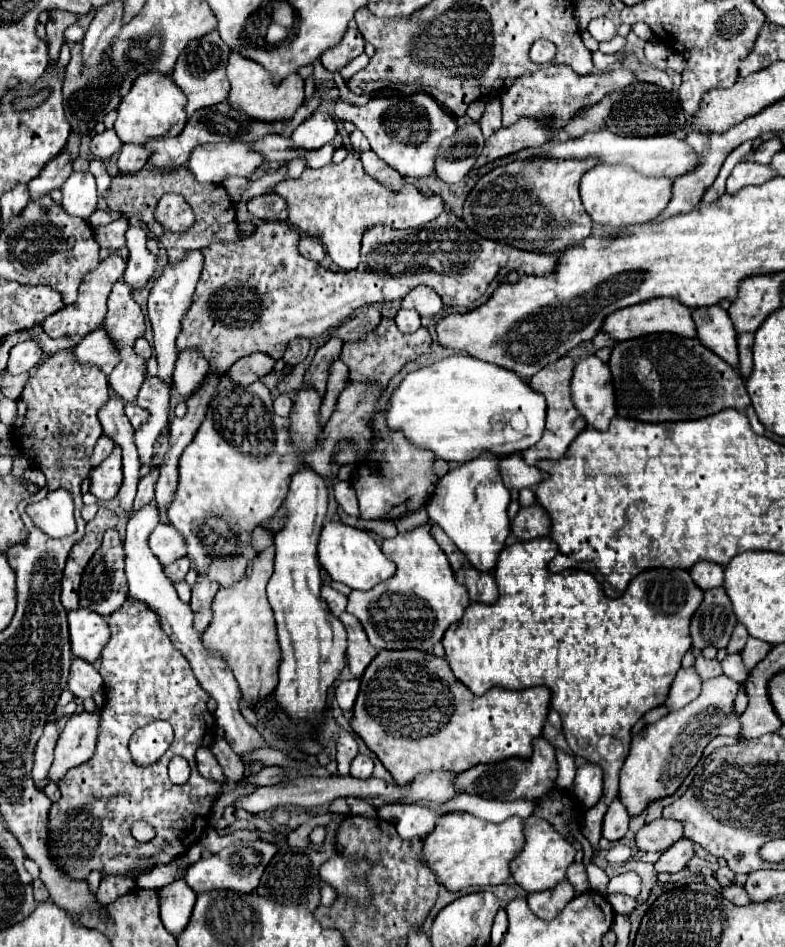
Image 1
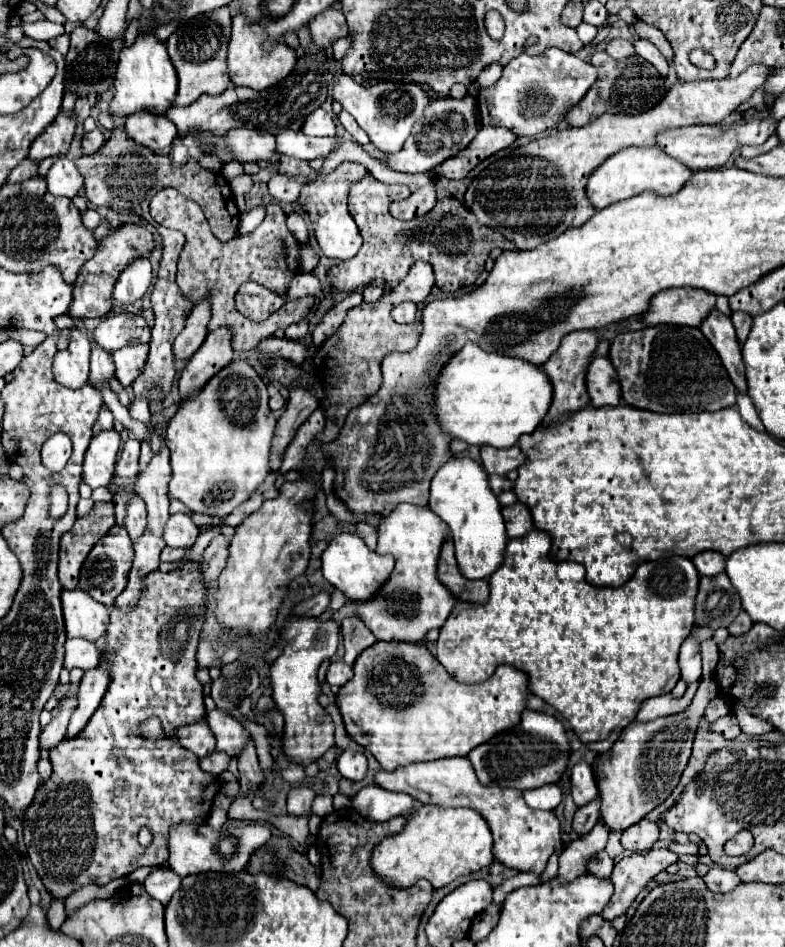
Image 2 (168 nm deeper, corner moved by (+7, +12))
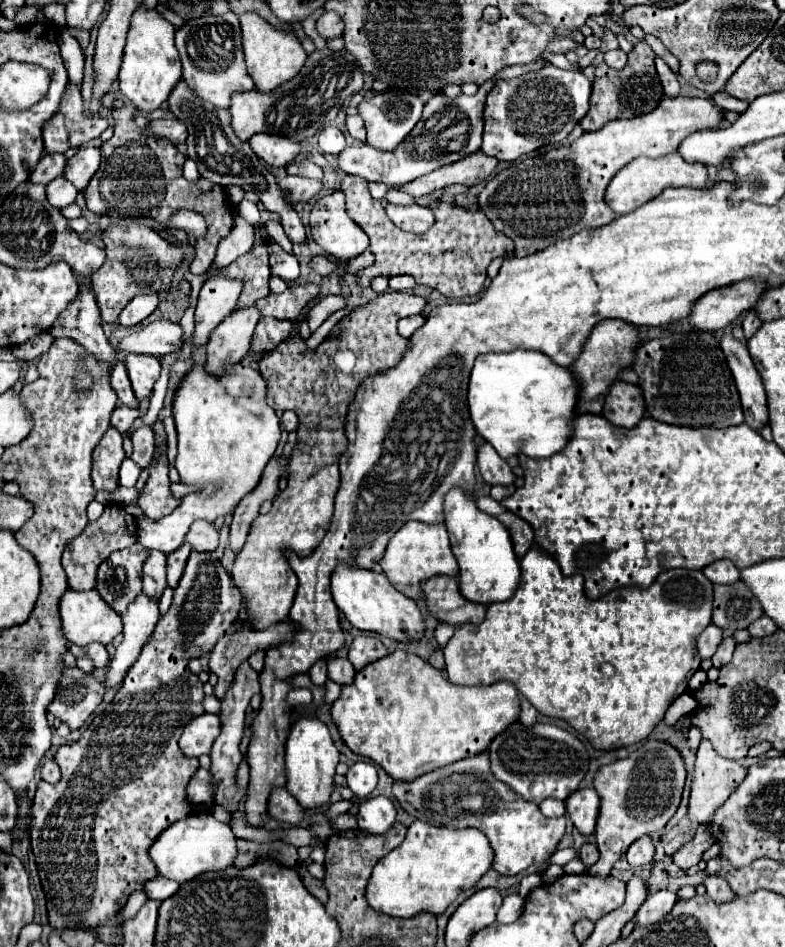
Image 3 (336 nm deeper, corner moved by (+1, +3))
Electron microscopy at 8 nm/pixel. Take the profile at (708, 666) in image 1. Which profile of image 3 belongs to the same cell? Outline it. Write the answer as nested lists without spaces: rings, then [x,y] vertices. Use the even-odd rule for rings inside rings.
[[[727,637],[727,639],[723,639],[723,643],[719,645],[719,649],[717,649],[717,653],[713,655],[713,667],[721,667],[721,665],[725,665],[725,663],[729,663],[729,659],[731,659],[731,655],[733,655],[733,651],[735,651],[735,647],[737,647],[737,641],[733,639],[733,637]]]

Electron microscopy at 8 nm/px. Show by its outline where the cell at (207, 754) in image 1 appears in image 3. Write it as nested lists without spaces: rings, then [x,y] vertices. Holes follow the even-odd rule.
[[[203,713],[197,719],[191,719],[179,739],[179,747],[187,757],[201,757],[211,751],[213,739],[217,739],[219,719],[213,713]]]

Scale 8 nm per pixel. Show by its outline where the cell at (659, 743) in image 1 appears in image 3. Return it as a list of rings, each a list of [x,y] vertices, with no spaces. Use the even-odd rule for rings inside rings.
[[[645,741],[627,759],[619,759],[611,765],[601,767],[593,777],[593,789],[601,799],[599,819],[595,827],[601,857],[589,873],[593,877],[607,877],[613,863],[629,849],[629,845],[637,837],[663,829],[679,807],[683,783],[683,759],[675,747],[663,741]]]

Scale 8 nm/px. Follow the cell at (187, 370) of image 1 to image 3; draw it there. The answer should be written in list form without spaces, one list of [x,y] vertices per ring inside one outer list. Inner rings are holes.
[[[213,275],[205,281],[195,307],[195,335],[191,339],[195,347],[207,345],[213,327],[237,307],[241,289],[241,279],[229,279],[225,275]]]

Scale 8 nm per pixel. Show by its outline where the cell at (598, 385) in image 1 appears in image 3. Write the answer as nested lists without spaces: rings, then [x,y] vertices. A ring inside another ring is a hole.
[[[615,381],[603,405],[603,417],[619,427],[631,429],[645,415],[645,399],[637,385]]]

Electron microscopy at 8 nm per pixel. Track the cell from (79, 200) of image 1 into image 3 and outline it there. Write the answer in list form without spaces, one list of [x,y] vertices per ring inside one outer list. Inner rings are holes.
[[[57,177],[47,185],[47,199],[57,209],[67,207],[69,203],[75,203],[75,197],[77,197],[77,189],[63,177]]]

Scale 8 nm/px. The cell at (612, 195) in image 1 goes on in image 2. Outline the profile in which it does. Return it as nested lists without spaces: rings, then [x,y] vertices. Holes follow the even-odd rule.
[[[623,148],[617,154],[609,156],[597,170],[591,172],[591,176],[587,178],[587,186],[585,186],[585,194],[589,198],[589,202],[595,206],[595,210],[605,208],[617,200],[625,200],[631,198],[635,194],[641,192],[653,192],[655,196],[671,196],[675,194],[689,178],[691,178],[691,170],[687,166],[683,166],[681,162],[677,162],[675,158],[663,154],[663,150],[659,148]]]

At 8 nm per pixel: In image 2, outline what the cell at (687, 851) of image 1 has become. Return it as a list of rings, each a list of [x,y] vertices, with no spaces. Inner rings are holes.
[[[649,850],[645,854],[621,858],[611,874],[615,892],[603,910],[603,918],[613,920],[617,916],[623,916],[637,894],[647,886],[647,882],[673,862],[677,862],[677,854],[671,850]]]

